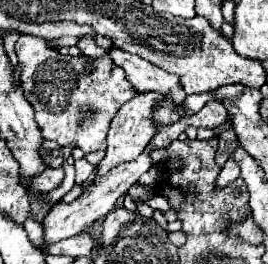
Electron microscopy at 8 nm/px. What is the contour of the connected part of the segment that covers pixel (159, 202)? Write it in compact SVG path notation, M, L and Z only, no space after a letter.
M157 195L153 198L149 198L149 200L135 200L135 202L139 202L139 204L147 204L147 206L151 206L153 210L161 210L166 212L167 210L171 210L171 206L167 198L161 195Z

